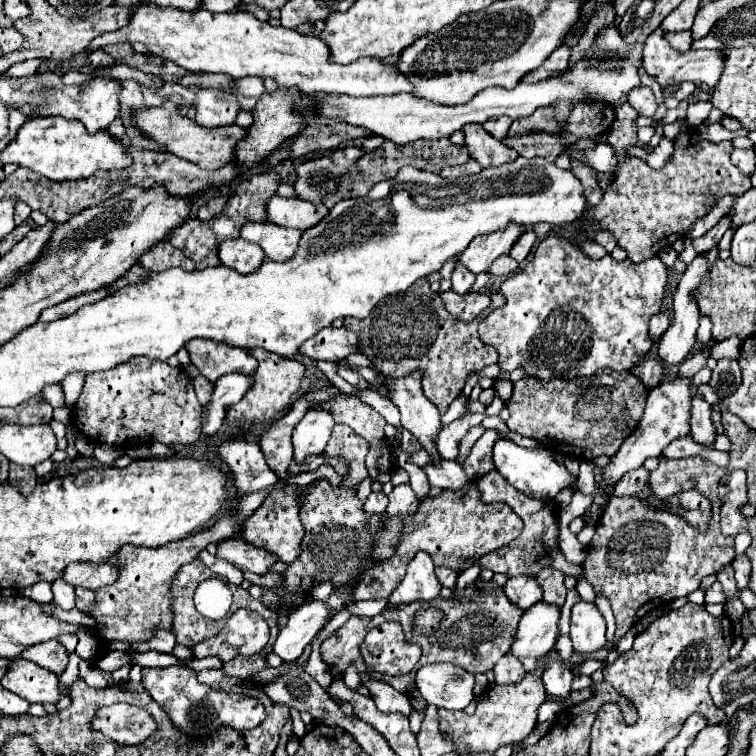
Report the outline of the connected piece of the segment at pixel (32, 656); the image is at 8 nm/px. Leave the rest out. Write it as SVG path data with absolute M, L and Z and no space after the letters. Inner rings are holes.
M42 641L40 645L30 645L28 649L24 649L24 653L20 655L26 661L38 663L46 669L52 669L56 675L62 675L66 663L68 663L68 651L56 641Z

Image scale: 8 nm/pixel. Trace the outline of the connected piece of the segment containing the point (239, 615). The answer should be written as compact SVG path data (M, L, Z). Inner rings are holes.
M238 609L232 613L224 629L198 645L192 647L192 653L202 657L218 657L222 663L238 655L252 656L259 653L268 643L270 628L256 611Z

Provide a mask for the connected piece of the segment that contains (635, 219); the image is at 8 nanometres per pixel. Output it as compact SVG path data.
M624 103L616 109L612 129L606 143L610 143L620 159L620 169L614 175L614 181L604 189L604 197L592 209L586 209L584 219L578 225L592 223L598 229L614 231L618 245L626 249L630 261L642 263L658 255L664 247L670 247L676 239L682 239L696 219L708 213L704 205L710 195L742 195L750 189L750 177L744 177L736 165L730 161L732 143L710 143L698 135L696 129L682 129L674 139L676 151L672 159L664 165L662 171L650 169L642 159L626 159L626 147L636 143L636 125L634 119L638 113Z

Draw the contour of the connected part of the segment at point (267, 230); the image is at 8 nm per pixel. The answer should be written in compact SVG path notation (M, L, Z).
M244 223L240 229L240 237L256 243L262 247L266 259L272 261L286 261L296 253L298 241L300 241L302 231L298 229L286 229L274 223Z

